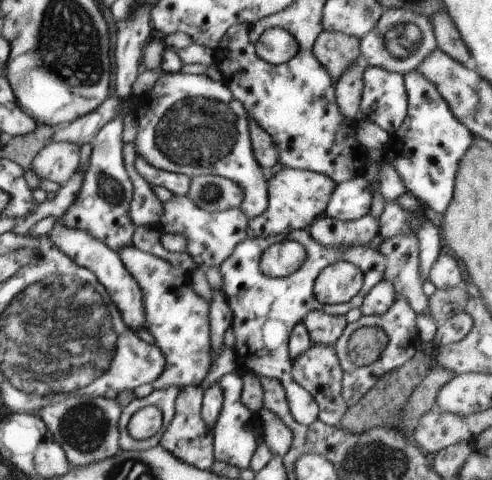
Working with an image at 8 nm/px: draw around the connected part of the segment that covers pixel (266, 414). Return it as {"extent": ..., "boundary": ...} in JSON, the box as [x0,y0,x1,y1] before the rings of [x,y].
{"extent":[261,408,294,457],"boundary":[[[263,408],[261,411],[265,423],[264,440],[269,444],[269,448],[271,448],[275,457],[287,456],[294,443],[292,429],[272,410]]]}

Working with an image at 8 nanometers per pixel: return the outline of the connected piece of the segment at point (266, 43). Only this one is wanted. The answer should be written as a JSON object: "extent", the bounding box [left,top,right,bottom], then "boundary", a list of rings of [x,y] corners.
{"extent":[257,28,299,64],"boundary":[[[270,28],[257,44],[257,54],[269,64],[289,62],[299,50],[299,42],[289,30]]]}

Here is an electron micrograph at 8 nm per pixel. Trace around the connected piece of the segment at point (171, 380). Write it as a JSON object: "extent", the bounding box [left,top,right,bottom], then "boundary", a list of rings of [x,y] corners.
{"extent":[120,246,212,390],"boundary":[[[127,246],[127,248],[123,248],[120,252],[121,260],[124,261],[125,266],[129,269],[129,272],[132,272],[133,276],[136,277],[137,282],[139,282],[141,288],[144,289],[144,300],[145,300],[145,312],[147,312],[147,321],[145,324],[145,329],[152,335],[155,339],[156,345],[161,348],[161,352],[163,352],[163,356],[167,358],[167,366],[165,366],[165,372],[161,374],[161,378],[157,380],[155,384],[152,384],[154,389],[163,390],[164,388],[171,388],[171,386],[177,386],[177,388],[184,389],[192,386],[202,386],[205,380],[208,379],[208,374],[210,368],[212,367],[211,356],[209,356],[209,351],[212,350],[212,328],[210,324],[210,302],[207,302],[203,296],[199,296],[195,290],[193,290],[193,286],[191,286],[190,281],[190,273],[183,273],[179,271],[177,266],[171,264],[168,260],[163,260],[163,258],[159,258],[158,256],[153,256],[153,254],[147,254],[147,252],[143,252],[139,250],[135,246]]]}

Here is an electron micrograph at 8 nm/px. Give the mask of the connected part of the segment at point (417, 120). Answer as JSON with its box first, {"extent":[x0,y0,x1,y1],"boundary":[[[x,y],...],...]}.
{"extent":[381,71,475,214],"boundary":[[[408,71],[403,78],[408,95],[407,118],[381,148],[381,163],[394,168],[407,193],[423,206],[443,214],[455,190],[456,168],[465,152],[474,144],[475,136],[452,115],[448,103],[437,92],[436,85],[417,71]]]}

